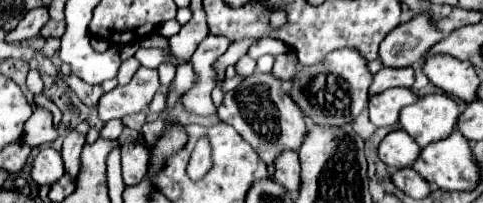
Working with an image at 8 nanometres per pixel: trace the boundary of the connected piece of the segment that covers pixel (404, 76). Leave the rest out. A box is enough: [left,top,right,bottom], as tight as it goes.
[369,67,413,97]

